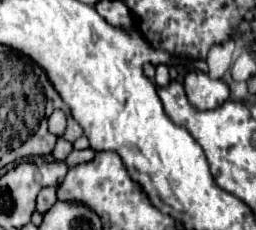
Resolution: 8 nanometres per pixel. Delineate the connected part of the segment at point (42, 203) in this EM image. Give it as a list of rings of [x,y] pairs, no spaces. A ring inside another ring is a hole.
[[[44,187],[44,189],[38,193],[36,209],[38,209],[40,213],[46,213],[54,203],[56,203],[56,187]]]

